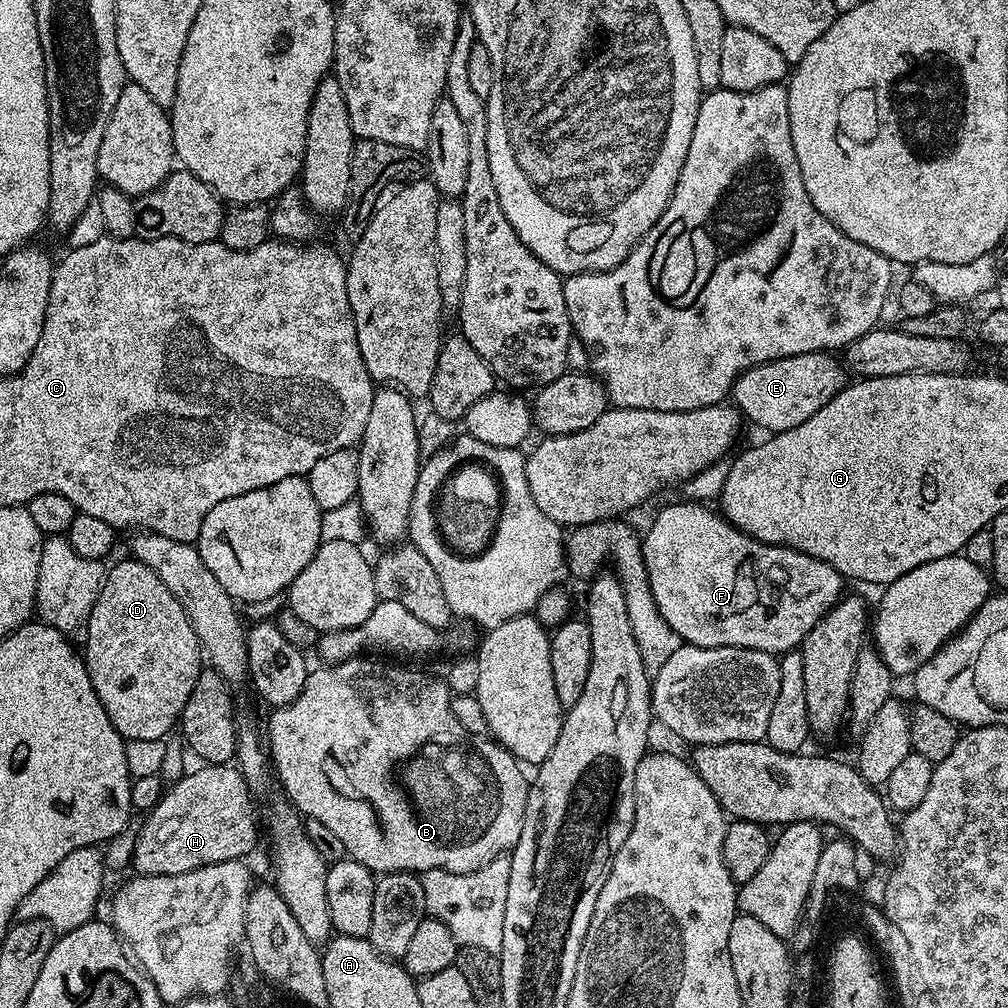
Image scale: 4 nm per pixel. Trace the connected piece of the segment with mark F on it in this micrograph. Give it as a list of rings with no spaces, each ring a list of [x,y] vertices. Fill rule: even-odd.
[[[683,502],[684,504],[668,504],[652,520],[648,533],[642,536],[643,550],[646,566],[646,574],[649,575],[650,590],[654,594],[654,602],[661,611],[662,618],[669,624],[671,630],[680,636],[685,644],[702,646],[703,648],[749,648],[750,650],[762,650],[773,654],[783,654],[799,649],[803,638],[813,626],[819,622],[831,608],[842,599],[846,581],[840,576],[834,566],[822,562],[818,558],[810,558],[793,548],[779,548],[776,544],[764,544],[752,536],[740,532],[729,520],[724,519],[719,511],[711,512],[709,505],[704,502]]]

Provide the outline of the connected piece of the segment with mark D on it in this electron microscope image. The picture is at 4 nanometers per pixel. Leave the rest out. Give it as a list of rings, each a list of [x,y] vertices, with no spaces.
[[[131,558],[107,569],[90,614],[88,636],[82,641],[82,655],[94,694],[98,694],[98,702],[102,702],[106,718],[110,718],[114,730],[118,730],[125,741],[164,740],[167,732],[177,727],[190,698],[190,690],[194,690],[194,682],[198,682],[202,671],[200,639],[198,634],[194,634],[194,626],[190,626],[186,610],[182,610],[178,598],[170,594],[166,582],[162,582],[150,566],[142,566],[142,562]]]

